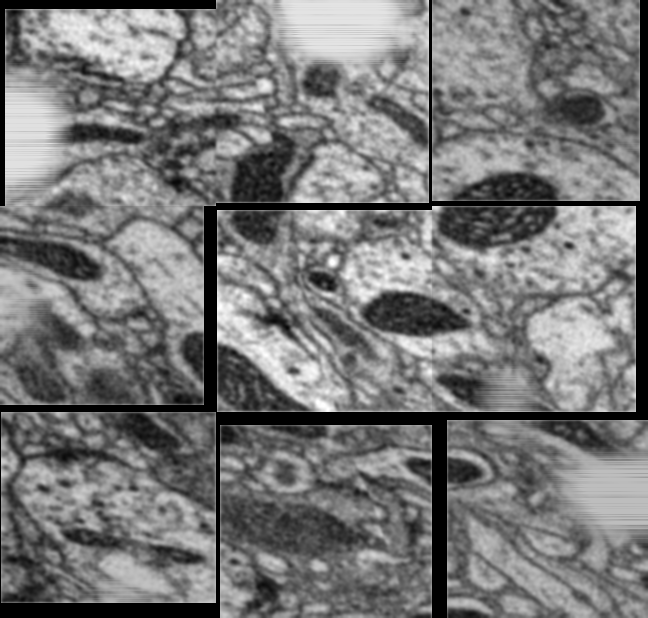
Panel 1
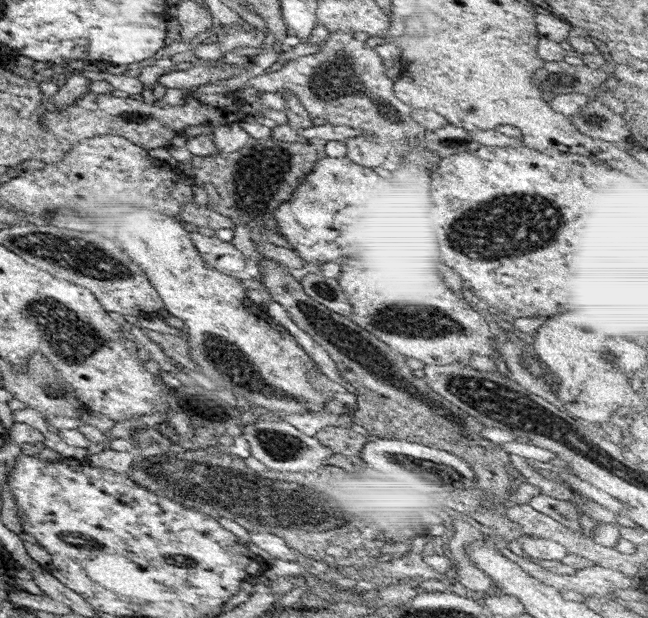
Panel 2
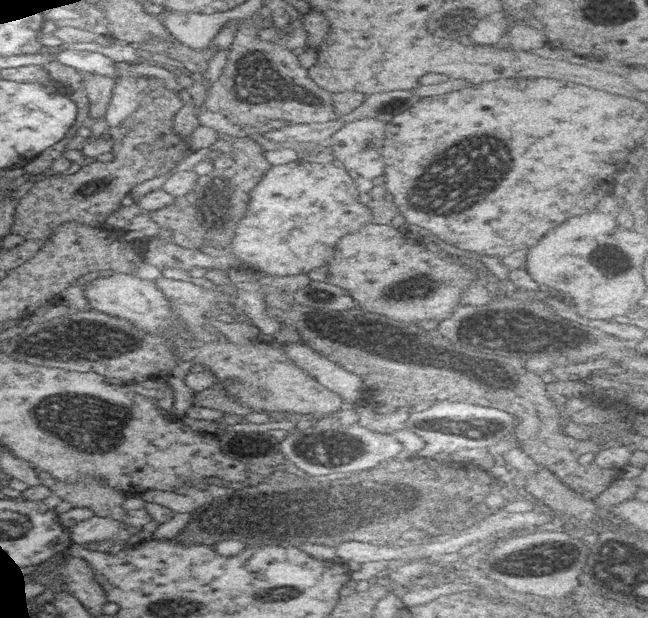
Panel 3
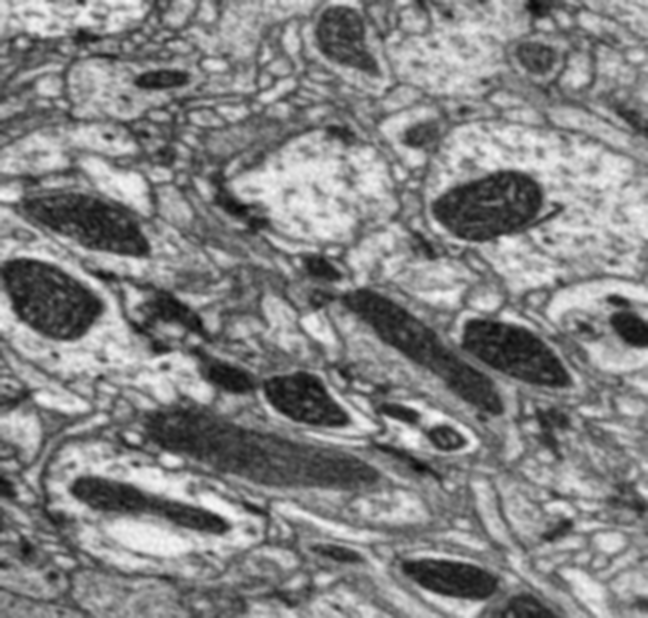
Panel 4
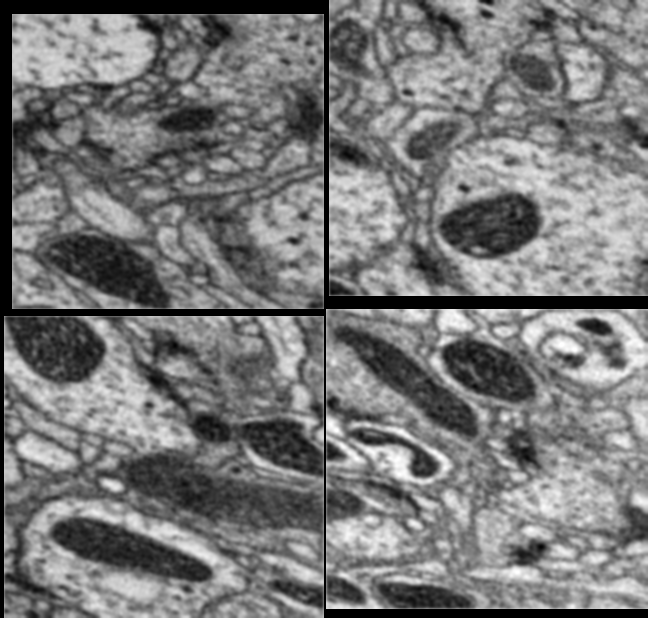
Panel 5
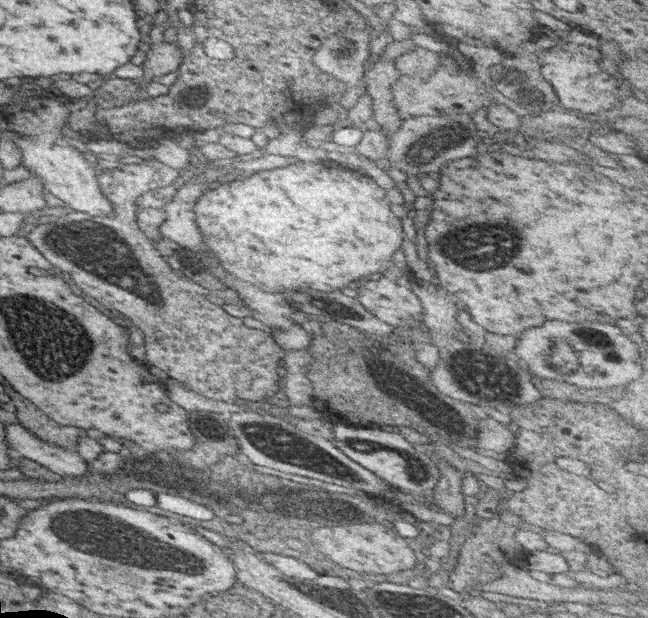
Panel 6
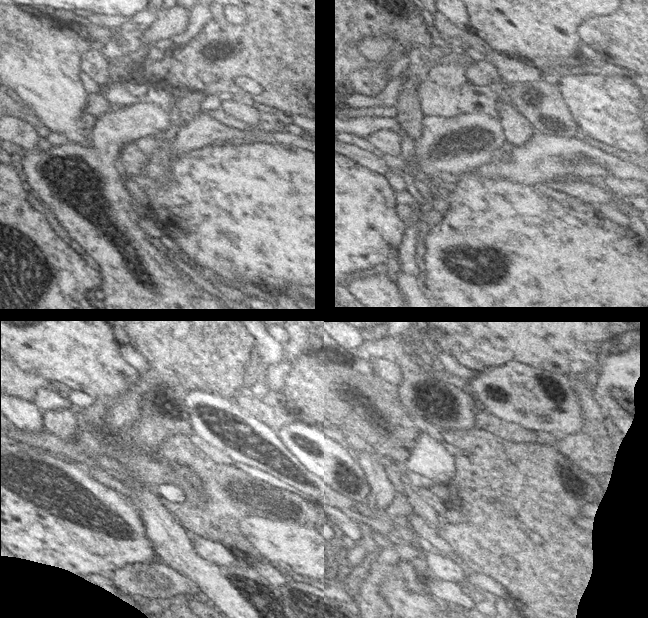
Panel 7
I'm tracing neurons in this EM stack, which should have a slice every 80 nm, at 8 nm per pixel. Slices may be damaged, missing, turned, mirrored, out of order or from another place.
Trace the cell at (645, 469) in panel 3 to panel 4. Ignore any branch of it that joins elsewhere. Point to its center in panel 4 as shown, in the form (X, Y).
(605, 543)

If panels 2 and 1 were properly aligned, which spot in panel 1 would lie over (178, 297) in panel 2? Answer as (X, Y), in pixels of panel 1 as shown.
(168, 299)

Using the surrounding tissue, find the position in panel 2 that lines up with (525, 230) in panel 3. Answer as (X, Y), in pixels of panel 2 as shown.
(540, 304)

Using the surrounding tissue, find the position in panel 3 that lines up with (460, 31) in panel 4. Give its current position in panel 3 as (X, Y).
(367, 28)

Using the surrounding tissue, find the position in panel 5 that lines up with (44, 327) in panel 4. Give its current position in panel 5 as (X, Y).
(53, 367)

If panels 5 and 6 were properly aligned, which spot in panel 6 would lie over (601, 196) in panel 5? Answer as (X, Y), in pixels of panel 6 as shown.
(597, 210)

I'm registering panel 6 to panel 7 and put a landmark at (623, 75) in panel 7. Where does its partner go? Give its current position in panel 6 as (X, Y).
(587, 37)

